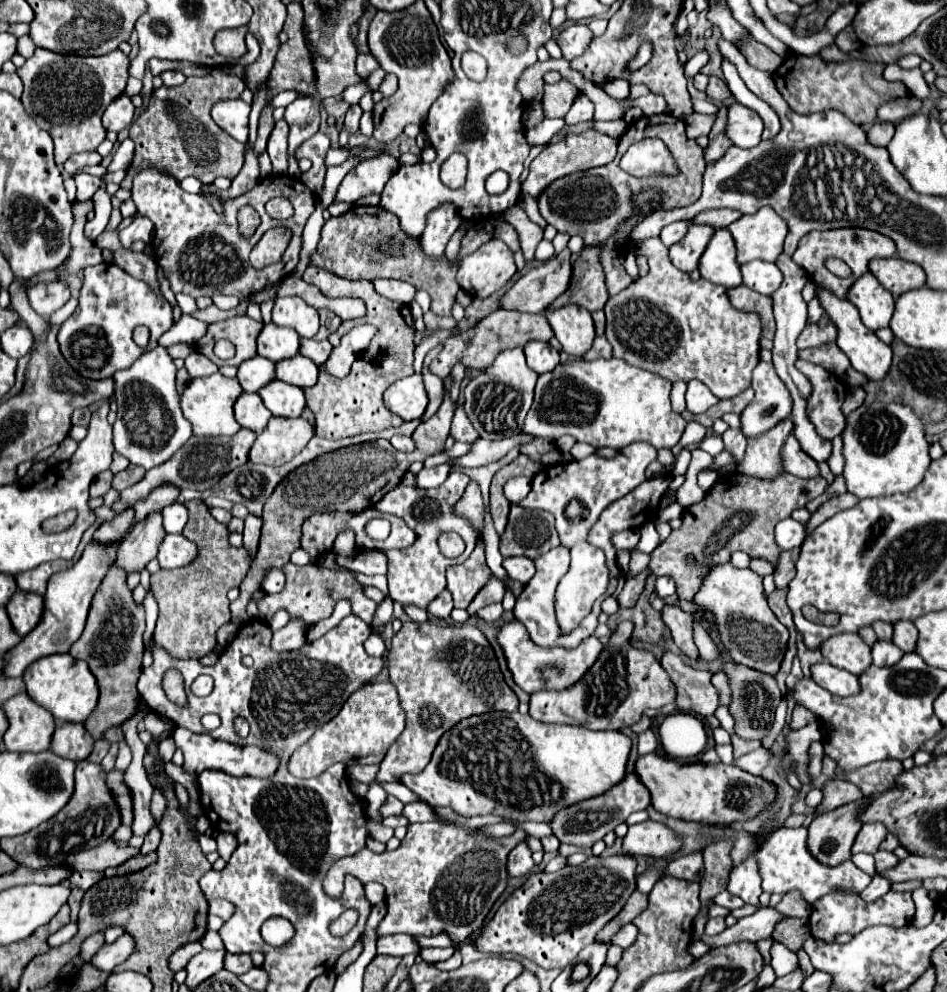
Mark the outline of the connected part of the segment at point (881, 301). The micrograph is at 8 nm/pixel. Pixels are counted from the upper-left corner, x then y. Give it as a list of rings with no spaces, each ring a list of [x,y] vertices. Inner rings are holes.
[[[861,275],[847,291],[847,301],[851,301],[861,315],[861,321],[867,329],[877,331],[887,327],[893,315],[895,299],[893,295],[881,287],[881,283],[871,275]]]

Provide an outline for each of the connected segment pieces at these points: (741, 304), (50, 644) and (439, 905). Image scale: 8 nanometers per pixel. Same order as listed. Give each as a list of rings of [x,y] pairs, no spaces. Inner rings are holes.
[[[745,285],[727,289],[727,297],[733,303],[733,307],[737,307],[739,311],[757,313],[761,317],[763,331],[761,331],[759,345],[761,345],[761,349],[771,349],[773,347],[773,335],[775,335],[775,319],[773,319],[773,309],[771,309],[771,297],[759,295],[757,291],[753,291]]]
[[[91,541],[85,547],[81,559],[73,567],[69,567],[69,569],[61,571],[61,573],[53,573],[49,577],[47,591],[43,595],[43,599],[45,599],[43,615],[41,615],[39,623],[35,625],[35,629],[29,631],[15,649],[11,649],[9,653],[3,655],[3,659],[5,659],[5,675],[19,677],[19,675],[23,675],[23,671],[33,661],[37,661],[37,659],[41,659],[45,655],[51,655],[51,653],[67,653],[71,649],[71,645],[79,639],[79,635],[81,635],[81,631],[85,627],[85,619],[87,619],[87,611],[91,607],[93,595],[99,589],[99,585],[105,579],[111,563],[117,557],[117,547],[119,547],[119,543]]]
[[[413,823],[413,825],[409,825],[407,835],[401,841],[397,851],[377,855],[369,849],[363,849],[355,855],[343,857],[337,863],[333,863],[323,879],[323,889],[329,897],[340,898],[344,888],[343,877],[347,873],[355,875],[363,884],[369,883],[369,881],[381,883],[385,887],[385,899],[389,905],[387,905],[385,919],[377,927],[379,935],[393,935],[393,933],[439,935],[439,933],[447,933],[453,943],[461,943],[473,931],[477,931],[481,927],[489,909],[493,907],[493,903],[499,899],[499,895],[507,887],[507,877],[509,877],[507,863],[505,863],[507,857],[497,857],[497,847],[487,847],[489,841],[497,841],[497,839],[487,837],[483,831],[475,831],[471,835],[465,829],[453,827],[453,825]]]

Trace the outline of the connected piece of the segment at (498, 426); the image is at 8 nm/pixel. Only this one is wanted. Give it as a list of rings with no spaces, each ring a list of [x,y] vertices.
[[[523,347],[505,349],[497,355],[491,367],[481,371],[473,377],[463,389],[463,409],[469,415],[471,423],[475,425],[477,433],[483,439],[505,439],[519,435],[523,429],[525,415],[533,403],[533,389],[535,389],[537,373],[529,371],[523,355]]]

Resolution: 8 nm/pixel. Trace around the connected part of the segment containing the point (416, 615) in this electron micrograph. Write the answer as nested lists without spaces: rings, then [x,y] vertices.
[[[403,605],[403,611],[411,617],[411,621],[415,622],[425,622],[428,620],[428,612],[421,607],[415,607],[415,605]]]

